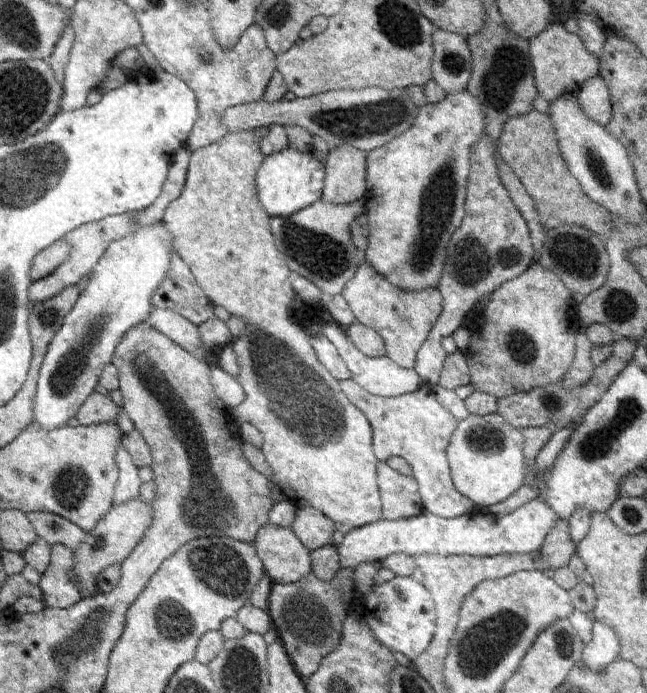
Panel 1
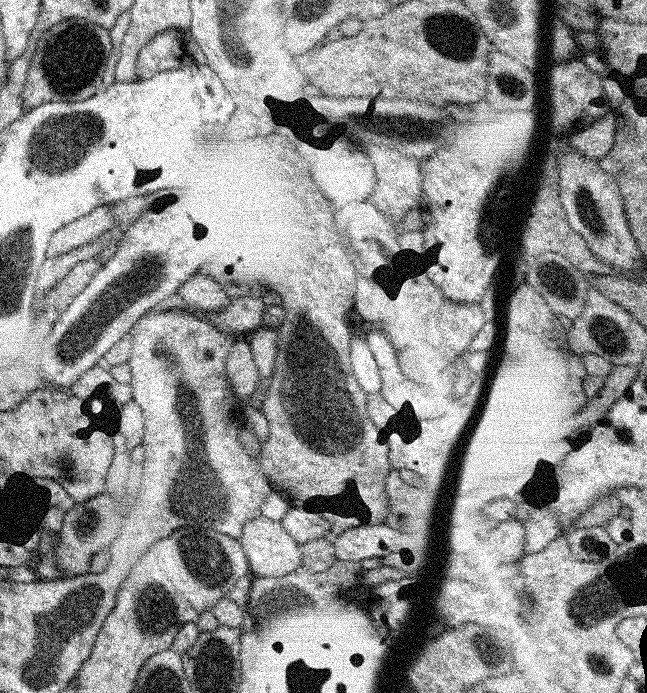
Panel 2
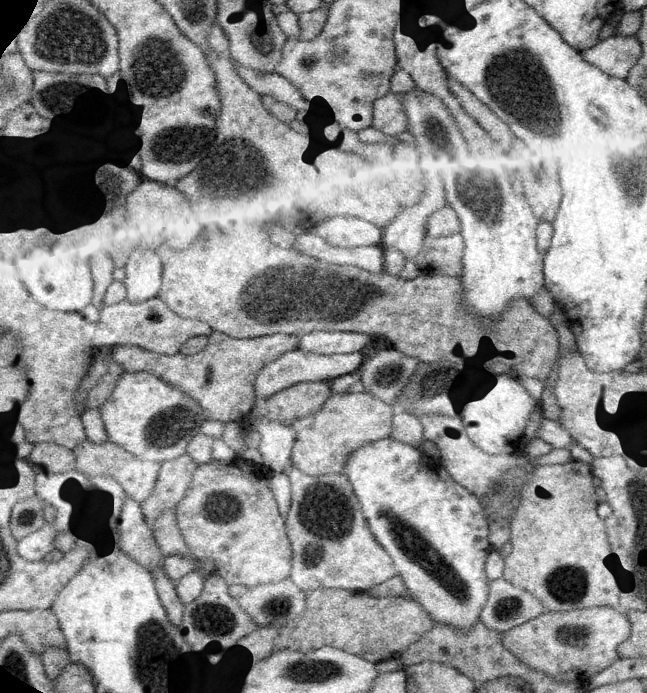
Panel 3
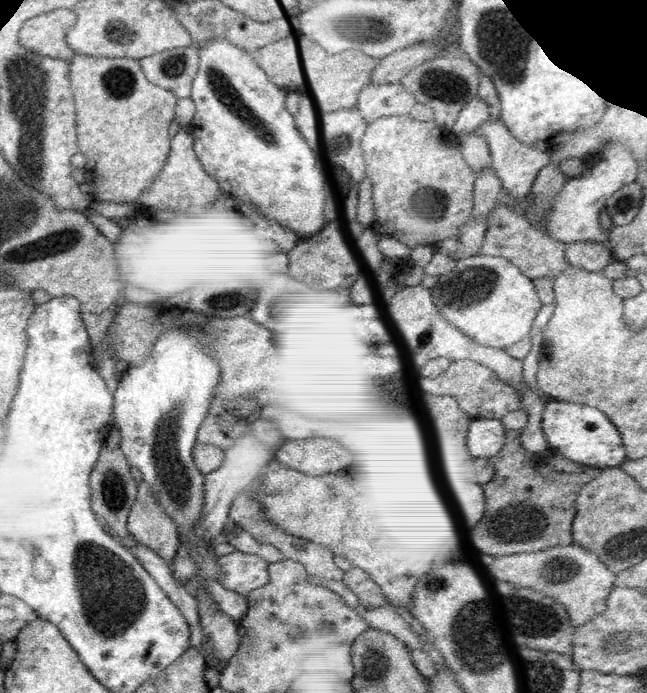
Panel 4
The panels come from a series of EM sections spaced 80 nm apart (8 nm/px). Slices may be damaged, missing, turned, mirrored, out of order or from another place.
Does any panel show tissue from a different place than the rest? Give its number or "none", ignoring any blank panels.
none

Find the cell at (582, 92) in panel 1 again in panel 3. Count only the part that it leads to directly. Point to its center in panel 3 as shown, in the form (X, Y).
(388, 691)

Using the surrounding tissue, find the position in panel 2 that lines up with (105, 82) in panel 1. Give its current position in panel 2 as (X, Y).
(151, 58)

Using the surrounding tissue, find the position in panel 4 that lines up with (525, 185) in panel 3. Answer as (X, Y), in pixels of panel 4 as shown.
(128, 487)

